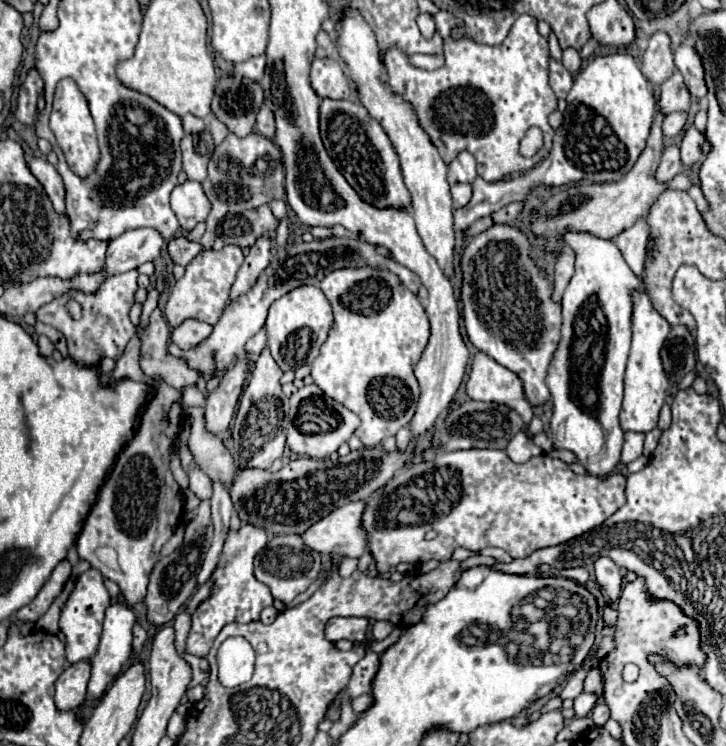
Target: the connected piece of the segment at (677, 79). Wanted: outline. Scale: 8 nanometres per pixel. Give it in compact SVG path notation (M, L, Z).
M674 72L674 76L660 84L658 108L664 116L672 112L686 112L690 108L690 92L684 88L680 72Z

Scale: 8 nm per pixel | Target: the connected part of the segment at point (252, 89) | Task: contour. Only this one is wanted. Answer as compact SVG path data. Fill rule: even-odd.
M224 76L216 86L212 100L214 116L228 126L236 136L248 136L254 130L256 114L264 104L260 84L240 76Z

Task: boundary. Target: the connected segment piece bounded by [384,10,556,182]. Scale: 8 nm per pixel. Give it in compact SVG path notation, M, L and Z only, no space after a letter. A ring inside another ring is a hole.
M440 10L434 20L438 32L444 36L444 66L434 72L418 70L408 62L408 56L404 56L404 52L400 52L398 48L390 48L386 52L384 64L388 70L388 84L392 92L414 108L420 128L428 134L430 142L438 148L446 164L450 164L460 152L466 150L476 158L478 176L486 182L498 182L514 172L534 168L548 156L552 148L554 128L548 124L548 116L556 110L556 96L548 84L548 40L538 34L536 18L530 14L518 16L508 36L498 46L478 44L466 34L454 38L452 30L462 24L462 20L446 10ZM530 126L538 126L544 132L544 146L532 158L524 158L518 154L518 144Z

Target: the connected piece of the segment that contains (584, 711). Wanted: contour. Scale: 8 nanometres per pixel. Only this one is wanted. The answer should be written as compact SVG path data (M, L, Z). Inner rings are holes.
M582 692L580 696L576 696L576 700L574 700L574 711L575 718L584 718L584 716L588 716L590 714L590 710L594 708L594 704L598 702L598 696L588 696L586 692Z

